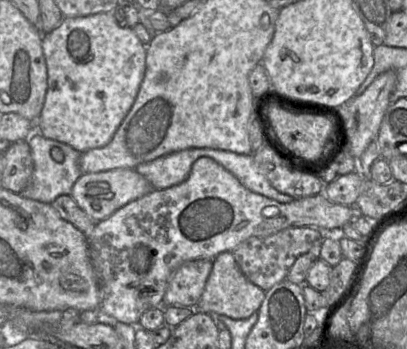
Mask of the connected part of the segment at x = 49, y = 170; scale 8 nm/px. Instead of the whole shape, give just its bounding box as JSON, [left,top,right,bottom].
[19,132,83,204]

